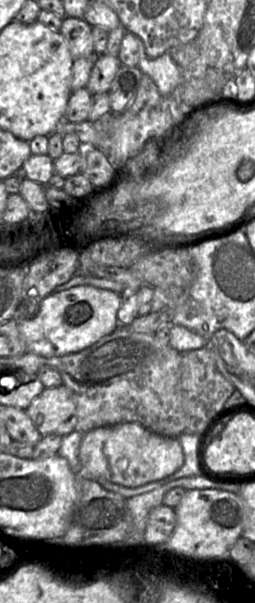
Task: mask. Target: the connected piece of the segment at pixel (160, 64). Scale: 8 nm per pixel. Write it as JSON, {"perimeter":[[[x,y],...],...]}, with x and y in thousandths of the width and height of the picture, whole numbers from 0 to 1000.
{"perimeter":[[[541,65],[541,111],[612,139],[635,159],[663,159],[706,139],[710,116],[655,85],[616,96],[580,95],[561,68]]]}

